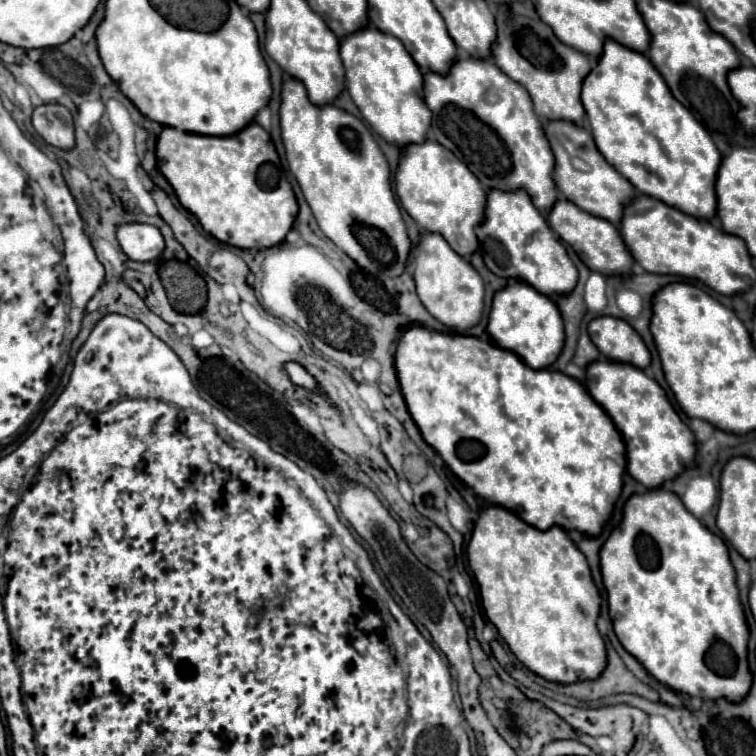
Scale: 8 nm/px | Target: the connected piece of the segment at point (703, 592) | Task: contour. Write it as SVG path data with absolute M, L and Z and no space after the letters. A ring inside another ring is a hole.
M653 490L647 494L635 494L627 500L619 528L613 530L601 548L601 574L607 588L609 616L619 642L655 680L681 694L709 700L725 698L729 702L741 702L741 698L749 694L753 676L717 676L705 666L705 654L715 640L729 644L735 656L747 664L749 630L725 542L687 512L677 494Z

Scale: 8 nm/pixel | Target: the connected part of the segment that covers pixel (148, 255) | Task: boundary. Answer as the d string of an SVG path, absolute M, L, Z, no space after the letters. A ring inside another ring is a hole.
M121 224L117 226L117 240L121 250L137 262L151 262L161 258L165 250L163 236L159 228L151 224Z

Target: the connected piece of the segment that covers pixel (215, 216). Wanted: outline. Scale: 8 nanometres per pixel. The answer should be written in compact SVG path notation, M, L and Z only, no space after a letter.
M255 122L233 136L201 136L167 126L157 140L157 160L163 176L173 186L181 206L199 218L205 232L225 244L245 250L277 246L285 240L297 218L299 206L293 188L281 170L279 154L271 142L271 136Z

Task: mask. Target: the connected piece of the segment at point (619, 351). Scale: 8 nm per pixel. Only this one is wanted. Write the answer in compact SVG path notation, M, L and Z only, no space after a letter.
M601 316L589 324L589 336L599 352L613 360L631 364L637 368L647 368L651 364L651 354L641 340L641 336L621 318Z

